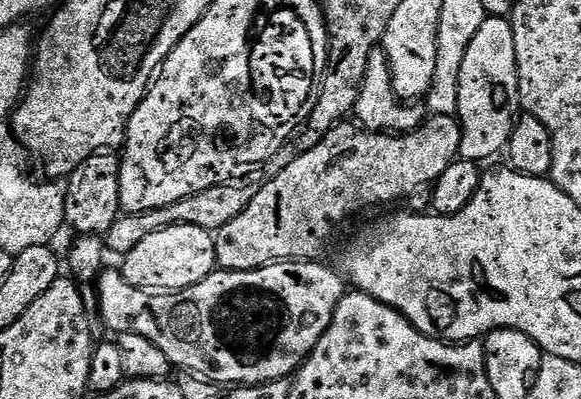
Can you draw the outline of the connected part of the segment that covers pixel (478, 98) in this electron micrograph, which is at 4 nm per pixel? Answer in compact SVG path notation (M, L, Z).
M488 16L480 24L480 32L472 36L468 52L464 56L464 68L460 68L460 100L457 119L462 123L462 143L459 155L467 162L485 163L485 158L494 158L510 144L514 124L520 114L518 101L518 65L516 64L516 40L512 36L510 19L506 16Z

